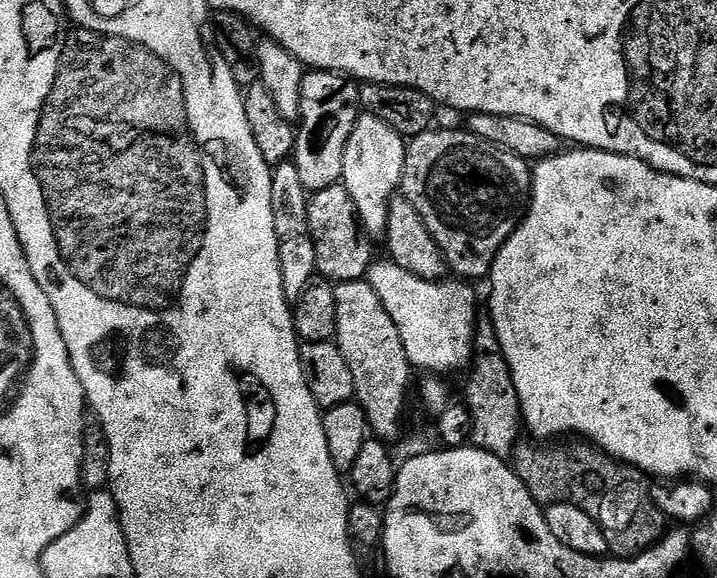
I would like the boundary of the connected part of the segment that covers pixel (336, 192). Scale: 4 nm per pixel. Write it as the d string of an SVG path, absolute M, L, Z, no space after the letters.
M343 183L311 193L308 201L308 225L314 238L316 270L323 279L341 284L367 277L368 270L374 263L373 241L360 227L360 216L356 213L354 202Z

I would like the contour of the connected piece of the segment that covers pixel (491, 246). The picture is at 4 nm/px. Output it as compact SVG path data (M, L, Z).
M429 130L411 137L400 188L418 210L457 277L477 282L489 275L500 248L514 234L530 203L532 177L525 161L461 132Z

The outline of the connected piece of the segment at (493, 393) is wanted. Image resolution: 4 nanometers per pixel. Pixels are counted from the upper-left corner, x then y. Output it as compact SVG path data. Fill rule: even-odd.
M482 316L477 319L472 363L467 376L464 403L471 412L473 447L484 449L500 459L509 459L520 438L518 426L522 417L517 391L491 317Z

